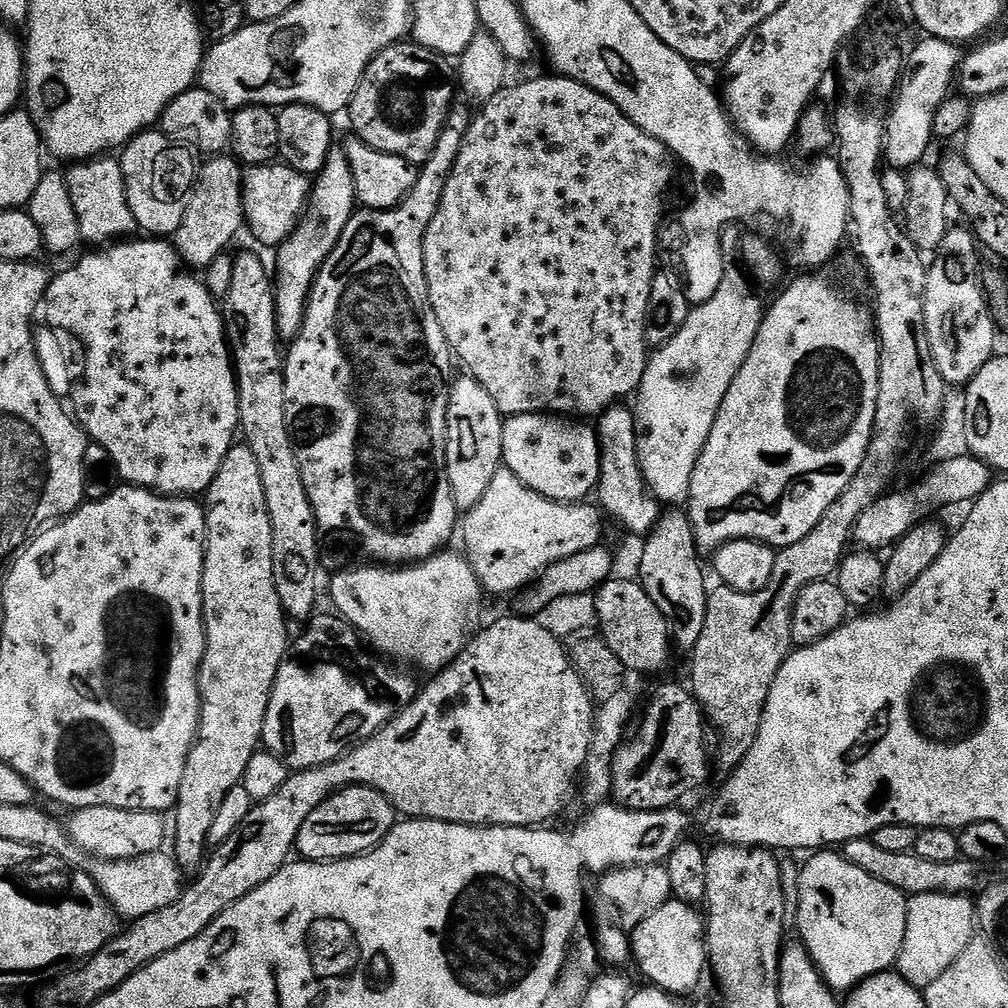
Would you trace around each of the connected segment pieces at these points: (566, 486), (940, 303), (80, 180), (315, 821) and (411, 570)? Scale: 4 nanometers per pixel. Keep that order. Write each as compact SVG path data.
M531 412L521 416L510 416L504 421L502 446L504 447L503 467L521 480L530 490L545 496L547 500L556 500L559 504L575 504L589 499L597 491L600 483L600 437L595 427L587 428L587 423L577 422L559 414Z
M952 226L928 264L924 295L926 338L930 342L930 358L934 358L934 366L938 366L938 374L942 374L948 386L967 386L974 374L978 374L978 370L982 370L998 352L997 321L984 294L980 256L981 249L971 231L964 226Z
M105 154L99 158L81 160L67 169L70 202L74 202L74 214L78 214L78 230L81 241L88 246L107 246L123 241L137 231L138 225L128 205L126 178L119 159Z
M342 788L332 793L306 822L302 822L295 851L305 860L345 860L378 847L398 823L391 802L373 788Z
M441 550L428 560L415 564L364 566L368 568L352 568L349 572L338 573L332 580L332 604L336 607L333 609L343 616L381 657L391 658L393 661L405 660L408 664L417 664L420 668L432 668L431 670L443 668L463 650L473 635L472 615L479 610L480 596L482 597L480 580L468 564L467 555L459 551L448 551Z

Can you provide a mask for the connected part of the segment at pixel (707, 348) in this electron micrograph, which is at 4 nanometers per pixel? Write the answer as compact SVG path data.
M725 267L718 290L714 290L714 298L705 304L695 305L686 318L686 326L682 326L670 342L659 345L649 355L640 391L634 397L638 462L642 466L648 491L664 506L680 506L687 501L690 478L694 478L694 466L698 466L706 438L710 438L710 430L714 430L714 418L718 418L726 390L730 390L730 382L734 382L738 370L742 370L742 362L746 362L758 338L760 323L764 320L766 304L752 289L753 281L749 273L740 268Z

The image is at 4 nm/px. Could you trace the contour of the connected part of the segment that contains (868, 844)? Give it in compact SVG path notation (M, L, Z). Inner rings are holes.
M871 838L846 842L842 845L842 855L845 860L858 866L858 870L866 870L866 874L870 874L870 878L878 878L878 882L886 882L886 886L894 886L899 892L903 892L909 897L931 892L949 892L958 896L971 893L971 888L976 884L978 866L972 860L961 858L945 864L929 862L918 858L913 851L906 854L893 854L893 852L881 850L879 846L874 846Z

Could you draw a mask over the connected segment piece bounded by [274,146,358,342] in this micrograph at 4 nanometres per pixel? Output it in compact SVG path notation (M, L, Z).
M333 147L326 158L326 166L315 177L310 188L308 206L296 231L275 249L276 272L274 268L274 291L276 293L276 335L281 341L295 340L304 325L304 311L308 309L308 296L312 283L320 272L320 267L330 258L346 222L350 222L353 212L357 211L358 201L354 190L354 174L350 174L350 162L343 147Z

